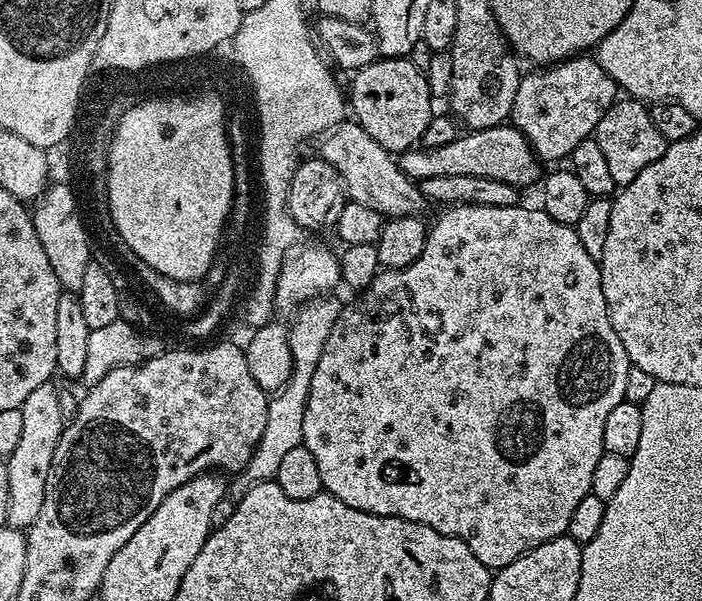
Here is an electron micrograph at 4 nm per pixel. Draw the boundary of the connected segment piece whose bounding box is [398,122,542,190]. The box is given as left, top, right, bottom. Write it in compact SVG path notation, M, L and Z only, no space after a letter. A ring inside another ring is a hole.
M505 122L493 128L468 130L457 136L450 146L438 146L427 150L417 146L398 156L400 169L417 182L434 178L434 174L474 174L478 178L494 178L506 182L511 188L523 190L527 184L541 179L542 161L530 146L530 142L511 123Z

